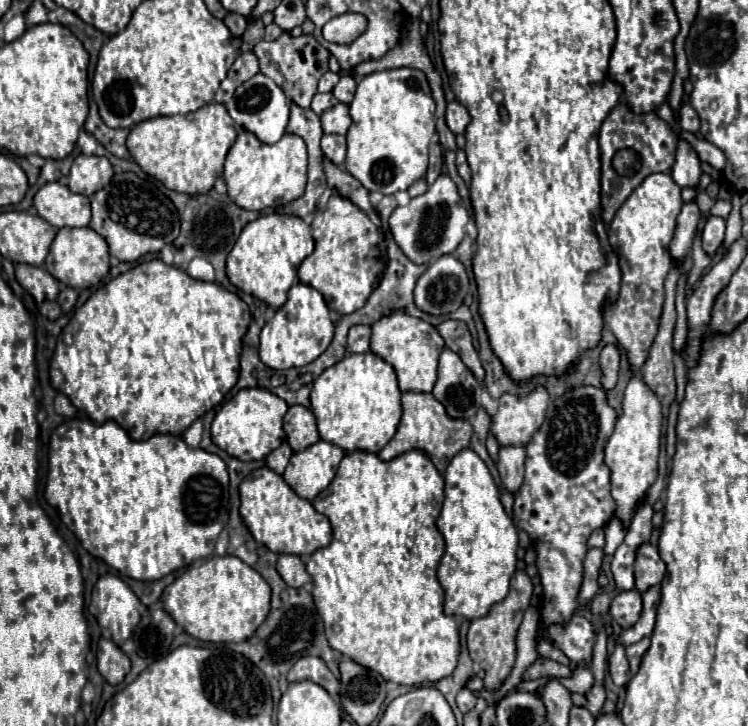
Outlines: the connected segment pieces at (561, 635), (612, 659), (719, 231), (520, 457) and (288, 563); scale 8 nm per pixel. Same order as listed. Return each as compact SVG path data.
M574 614L568 626L552 626L548 630L552 644L570 658L570 668L578 664L590 664L594 648L594 626L580 614Z
M616 646L614 652L608 656L608 670L618 688L624 688L630 680L630 668L624 654L624 646Z
M710 216L704 230L702 230L702 248L714 256L718 252L718 248L722 246L722 240L724 240L724 230L726 230L726 224L724 224L724 218L718 218L718 216Z
M500 446L498 450L498 460L496 468L500 472L502 484L514 494L516 486L524 480L524 458L526 458L526 448L524 446Z
M280 554L276 570L284 578L284 582L292 588L300 588L306 582L310 582L310 574L306 572L304 562L294 554Z

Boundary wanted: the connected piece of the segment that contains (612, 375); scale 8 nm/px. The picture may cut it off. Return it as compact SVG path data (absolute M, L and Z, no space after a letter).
M606 344L600 352L600 368L602 368L602 386L606 390L616 386L620 364L620 350L616 344Z

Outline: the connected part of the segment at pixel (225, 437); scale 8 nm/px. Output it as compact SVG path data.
M244 388L234 398L230 398L216 414L210 426L212 442L238 460L262 460L272 450L276 450L276 446L280 446L286 436L282 430L282 418L286 410L286 402L276 394L260 388Z

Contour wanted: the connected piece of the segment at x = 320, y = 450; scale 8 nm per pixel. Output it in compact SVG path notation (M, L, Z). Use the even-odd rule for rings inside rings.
M318 440L302 452L294 452L282 478L306 500L314 500L332 482L344 450L326 440Z

